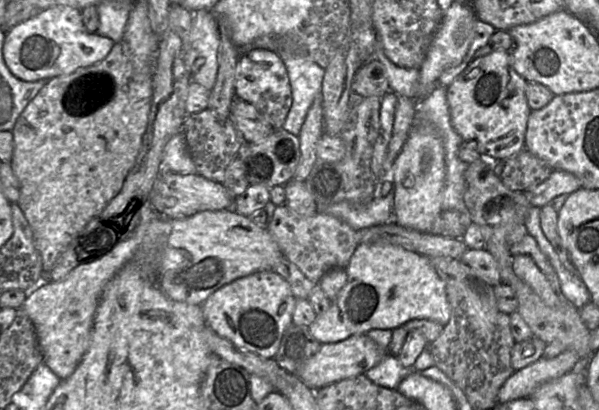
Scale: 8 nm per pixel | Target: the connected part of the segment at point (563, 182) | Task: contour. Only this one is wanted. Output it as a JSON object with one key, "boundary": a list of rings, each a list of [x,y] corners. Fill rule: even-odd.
{"boundary":[[[554,170],[548,179],[523,191],[529,203],[534,207],[543,207],[561,194],[571,194],[582,188],[581,181],[573,173]]]}

